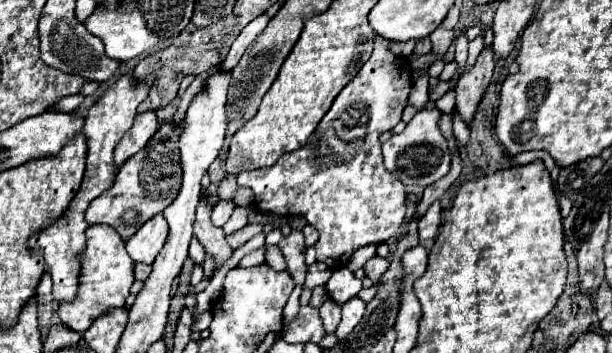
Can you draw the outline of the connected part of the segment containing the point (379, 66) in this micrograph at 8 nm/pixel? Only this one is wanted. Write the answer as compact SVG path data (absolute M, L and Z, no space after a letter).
M375 40L375 50L365 62L361 72L341 90L335 98L331 110L323 116L315 132L309 136L307 146L289 152L279 158L271 168L259 168L251 172L241 172L237 184L251 188L255 194L255 208L261 212L273 212L279 216L305 216L311 226L319 230L319 242L315 244L317 262L327 264L327 268L337 270L345 266L357 248L367 244L387 242L405 218L405 186L395 182L393 174L387 174L381 156L379 136L391 130L407 106L407 98L412 88L409 61L396 56L389 50L389 42Z

